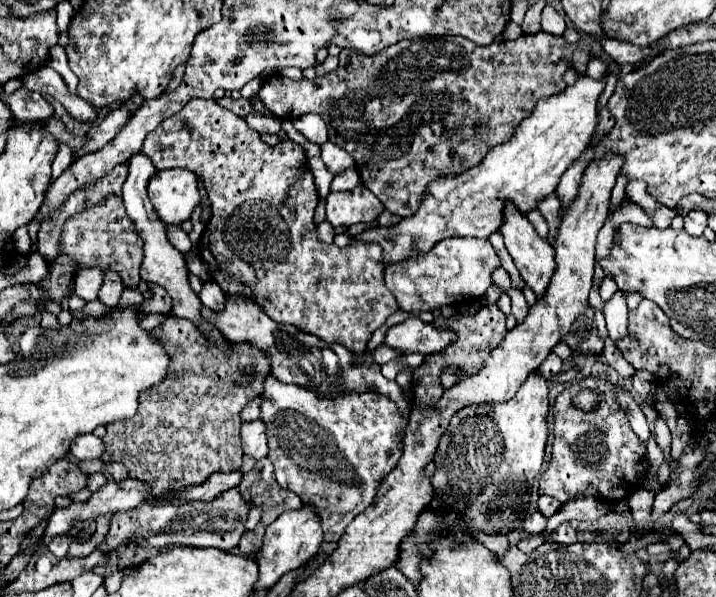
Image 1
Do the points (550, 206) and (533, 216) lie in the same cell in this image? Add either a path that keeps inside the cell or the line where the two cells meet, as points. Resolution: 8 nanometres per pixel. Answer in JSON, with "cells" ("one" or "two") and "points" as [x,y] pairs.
{"cells":"two","points":[[536,208],[549,222],[548,240]]}

